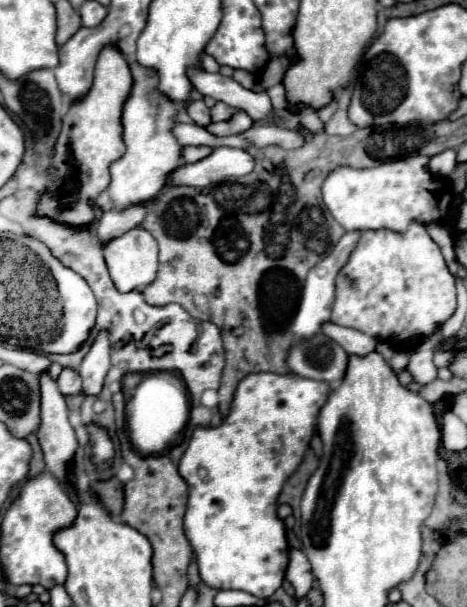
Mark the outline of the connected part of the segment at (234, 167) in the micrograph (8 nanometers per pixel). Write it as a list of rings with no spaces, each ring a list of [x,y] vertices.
[[[215,148],[211,156],[185,164],[171,174],[169,184],[183,184],[183,186],[209,186],[223,182],[231,176],[245,176],[255,168],[255,158],[247,150],[239,148]]]

